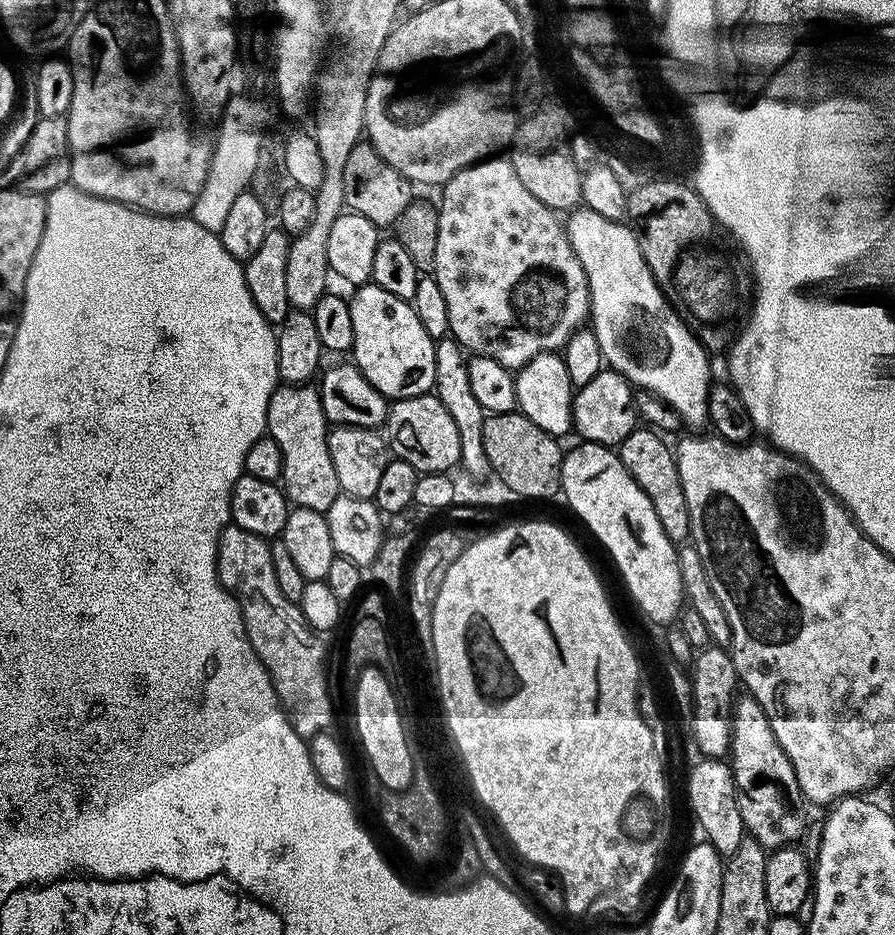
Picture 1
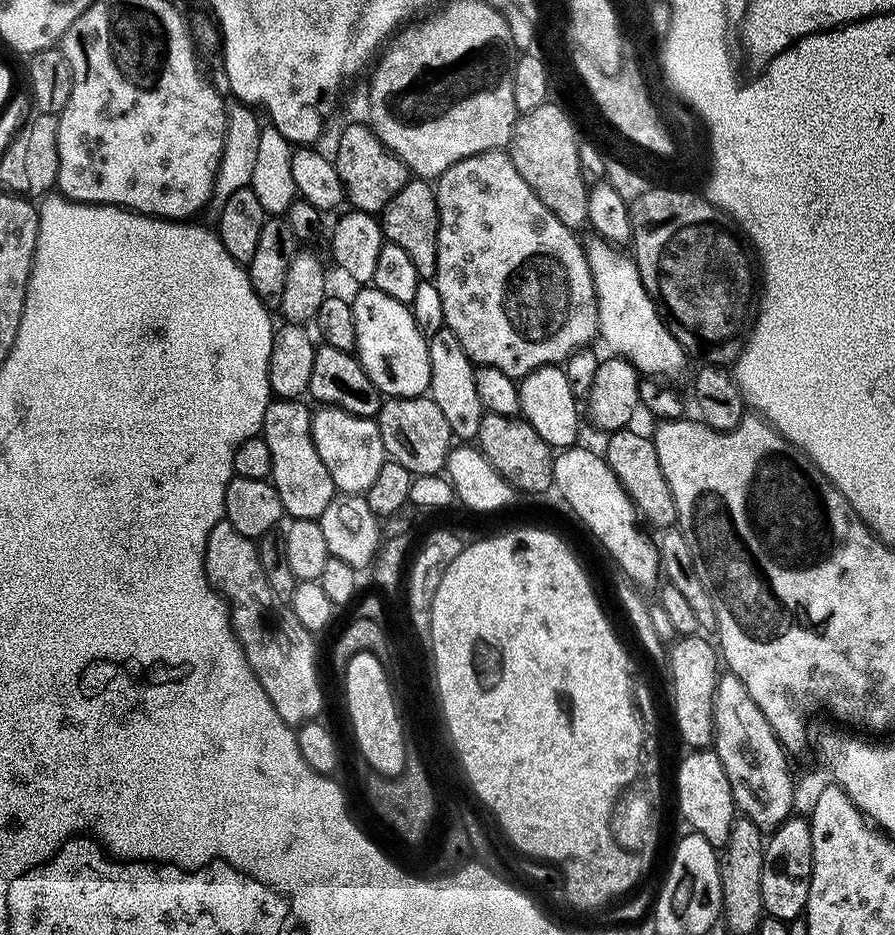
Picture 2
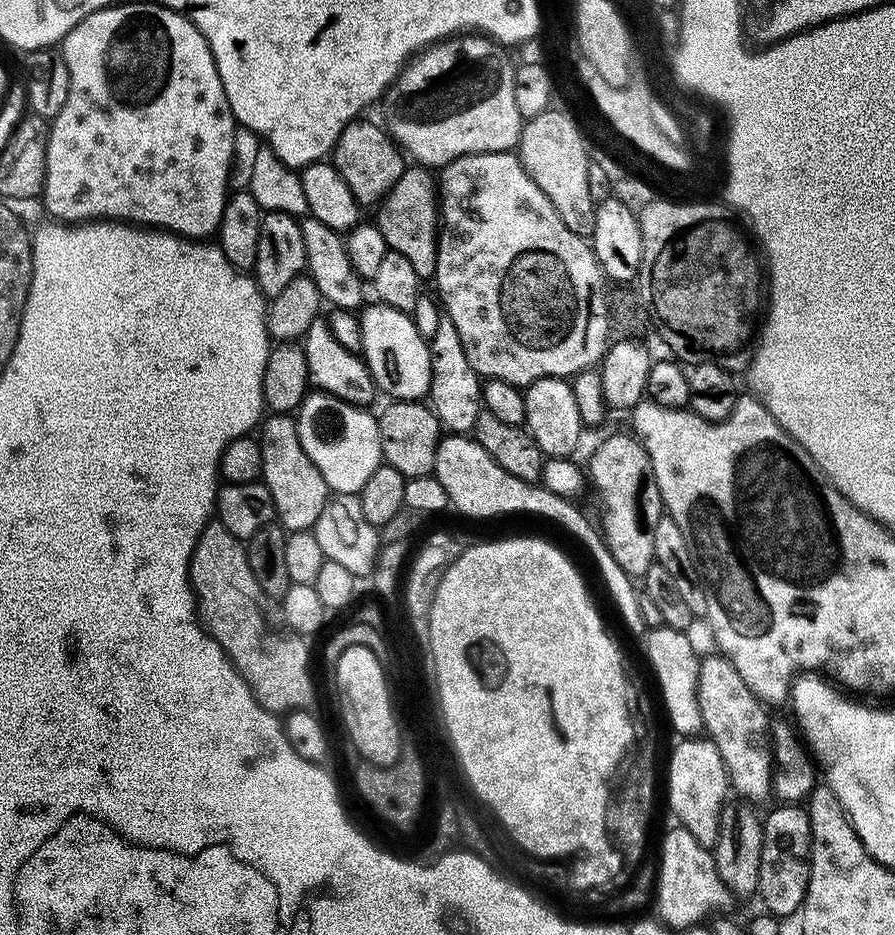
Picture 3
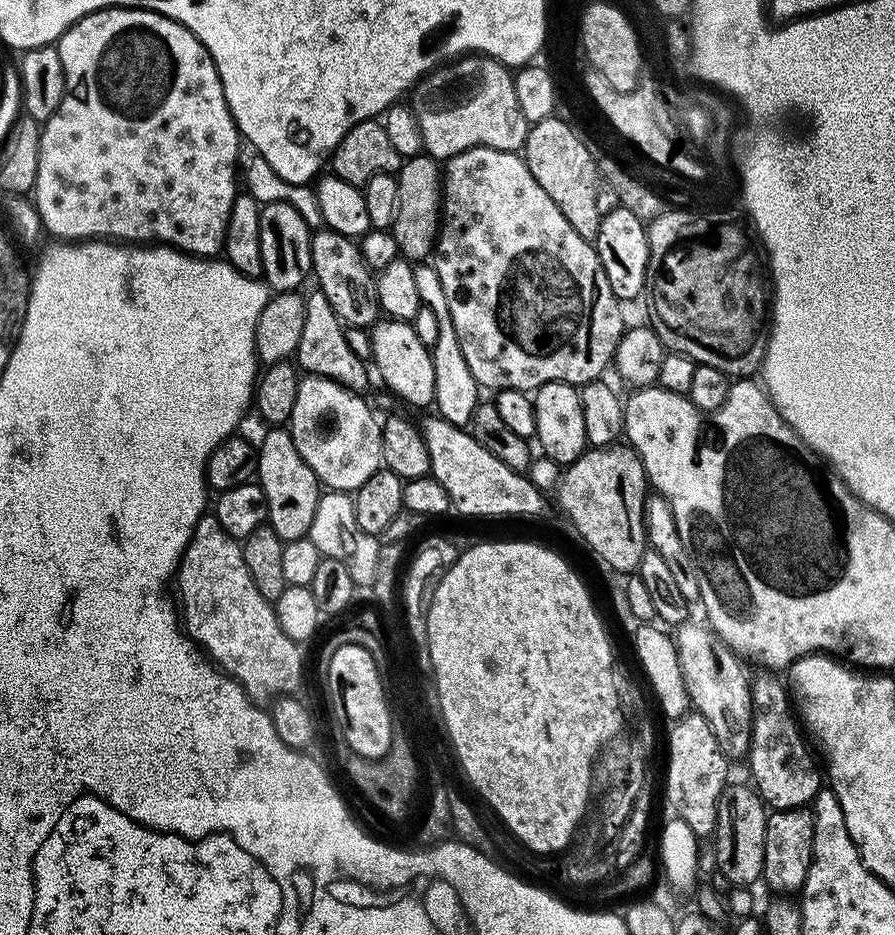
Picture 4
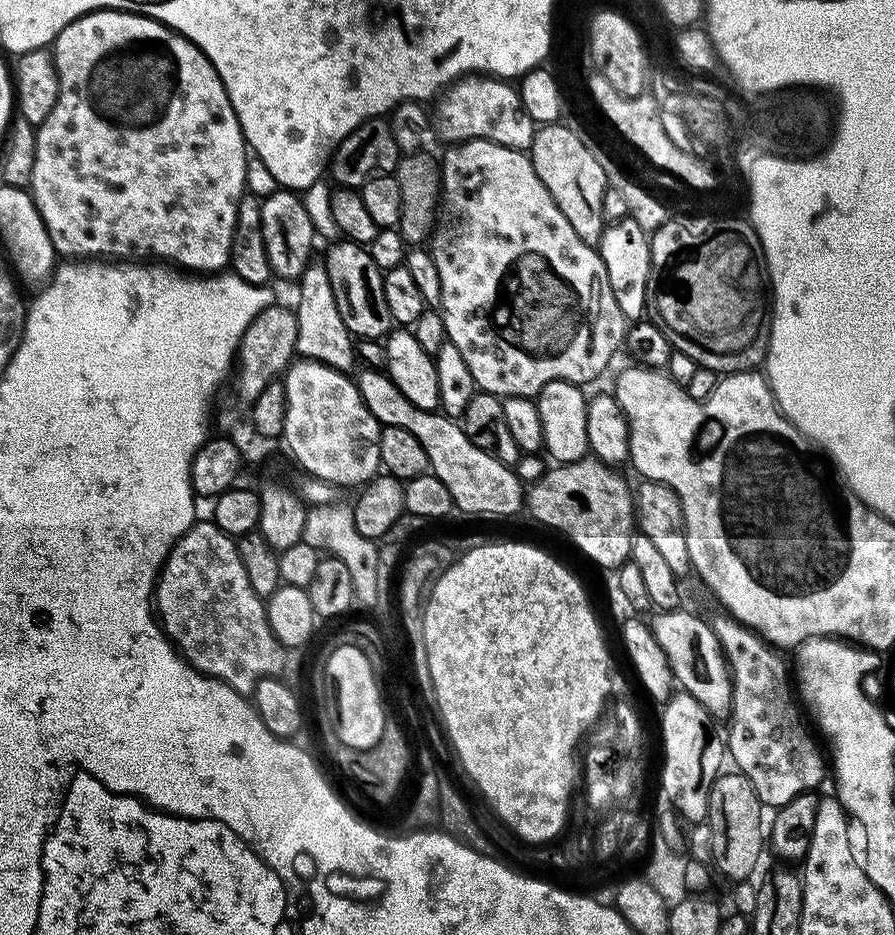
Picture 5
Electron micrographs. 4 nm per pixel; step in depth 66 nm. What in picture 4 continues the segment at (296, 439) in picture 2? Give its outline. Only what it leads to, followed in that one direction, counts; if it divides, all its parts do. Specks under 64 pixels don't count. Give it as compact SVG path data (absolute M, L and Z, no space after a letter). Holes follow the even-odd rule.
M272 426L267 431L260 444L258 440L256 466L260 489L266 494L267 524L282 541L305 539L314 522L314 510L318 510L318 502L322 495L321 482L314 470L310 470L302 454L298 454L292 433L287 427Z

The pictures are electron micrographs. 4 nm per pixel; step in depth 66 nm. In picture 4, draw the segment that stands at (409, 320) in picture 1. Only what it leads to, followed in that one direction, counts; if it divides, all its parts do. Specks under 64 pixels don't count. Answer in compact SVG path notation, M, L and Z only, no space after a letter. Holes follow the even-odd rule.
M384 318L371 329L372 334L372 359L371 363L376 364L380 371L380 376L384 379L384 384L396 396L401 396L408 404L413 404L416 408L429 407L434 398L434 366L432 365L432 353L429 345L423 344L418 338L415 327L411 323Z

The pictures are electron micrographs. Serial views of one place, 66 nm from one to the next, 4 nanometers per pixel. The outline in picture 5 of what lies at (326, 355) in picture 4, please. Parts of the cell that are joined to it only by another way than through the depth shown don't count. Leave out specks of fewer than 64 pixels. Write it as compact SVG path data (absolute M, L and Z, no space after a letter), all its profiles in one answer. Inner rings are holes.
M309 263L308 269L299 278L298 287L300 297L294 303L298 322L296 356L317 360L345 374L351 373L358 364L358 344L348 331L346 322L342 322L342 314L338 314L338 302L334 302L334 290L330 290L330 278L323 263Z

